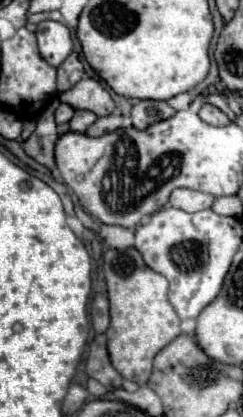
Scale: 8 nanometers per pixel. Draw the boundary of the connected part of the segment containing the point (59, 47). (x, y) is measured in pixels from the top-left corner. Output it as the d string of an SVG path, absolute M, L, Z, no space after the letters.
M54 20L40 22L36 36L42 58L52 66L60 66L72 52L72 32L62 22Z

